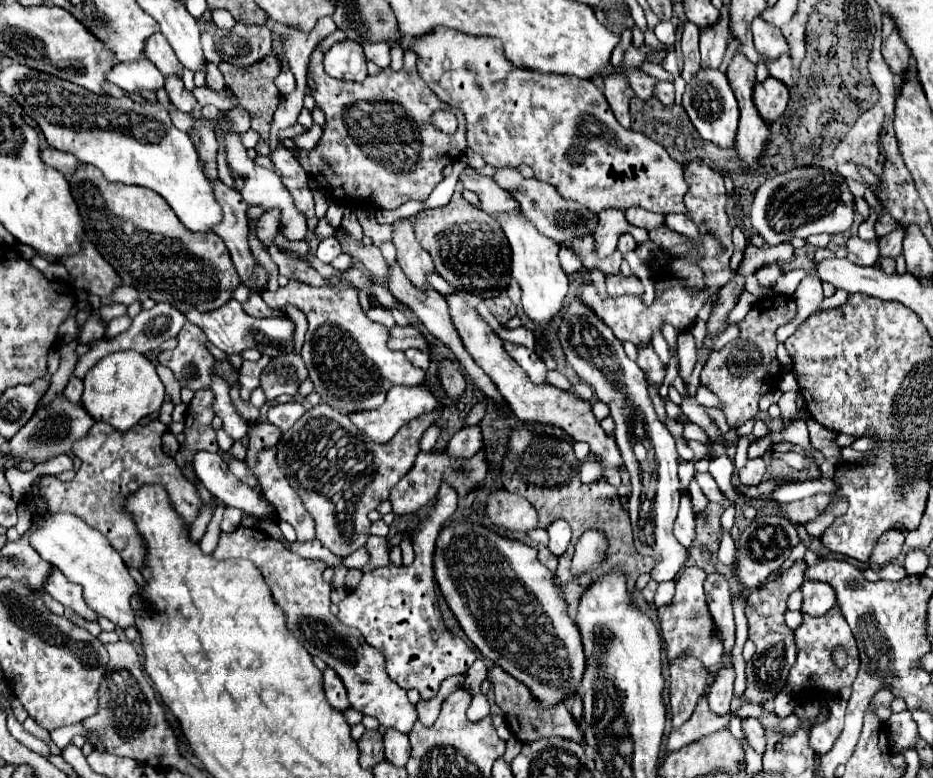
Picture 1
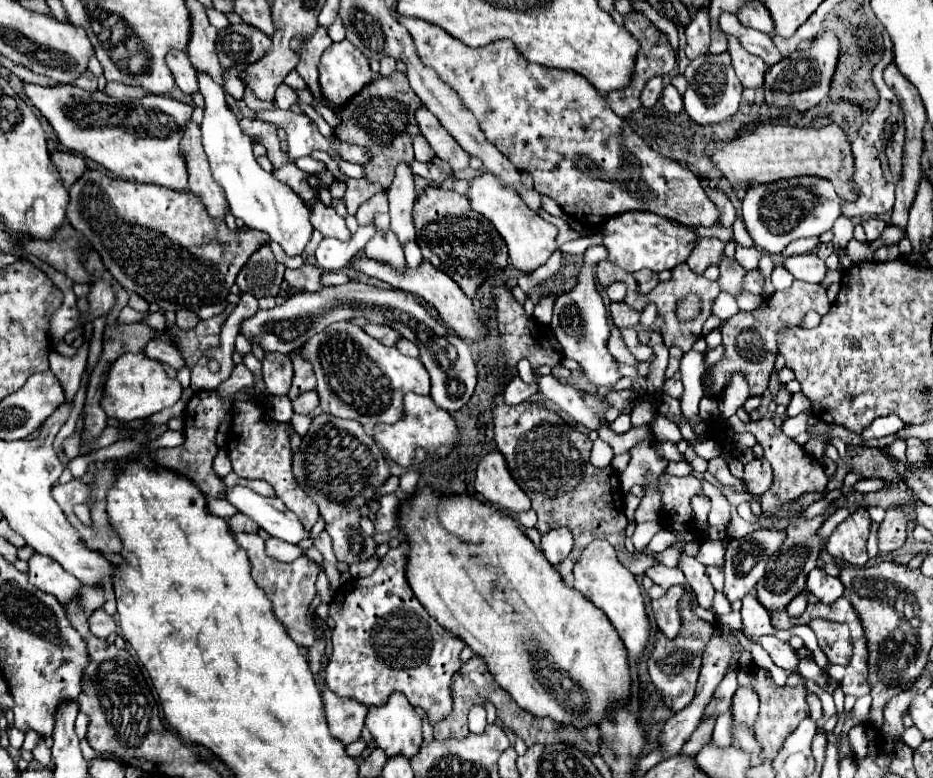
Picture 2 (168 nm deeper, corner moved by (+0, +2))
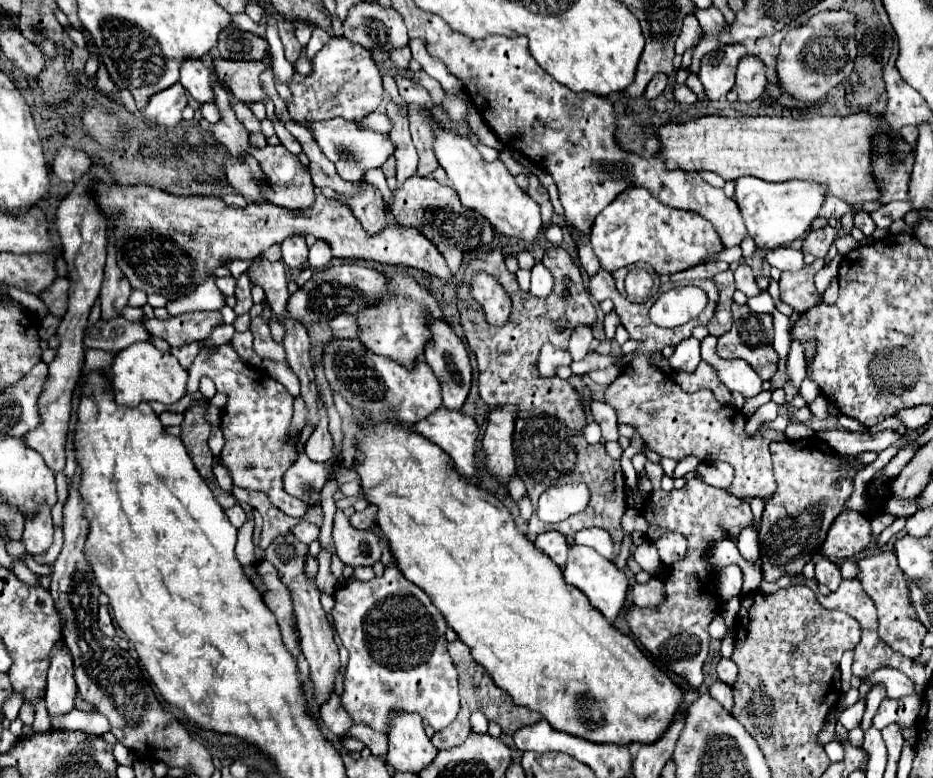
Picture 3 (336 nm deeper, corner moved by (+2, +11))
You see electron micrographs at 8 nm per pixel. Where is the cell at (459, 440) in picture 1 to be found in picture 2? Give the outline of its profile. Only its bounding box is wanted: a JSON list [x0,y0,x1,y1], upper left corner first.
[327,543,465,725]

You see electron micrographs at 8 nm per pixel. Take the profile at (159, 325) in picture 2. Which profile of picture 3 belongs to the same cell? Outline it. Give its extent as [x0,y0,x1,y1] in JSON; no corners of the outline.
[165,276,225,316]

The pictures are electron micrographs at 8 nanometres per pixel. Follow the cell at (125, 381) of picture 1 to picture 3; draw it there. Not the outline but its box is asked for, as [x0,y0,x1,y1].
[111,342,187,406]

